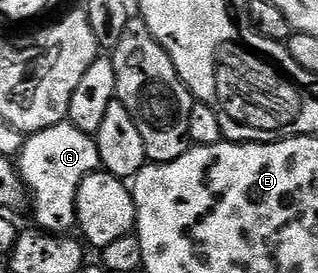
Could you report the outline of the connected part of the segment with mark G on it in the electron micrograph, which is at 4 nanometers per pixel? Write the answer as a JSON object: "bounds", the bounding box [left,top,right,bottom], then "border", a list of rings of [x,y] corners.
{"bounds":[18,122,101,235],"border":[[[59,122],[25,137],[18,155],[18,169],[30,195],[35,225],[50,234],[67,235],[71,231],[68,229],[77,225],[76,197],[82,180],[101,169],[96,139],[79,130],[73,122]]]}

